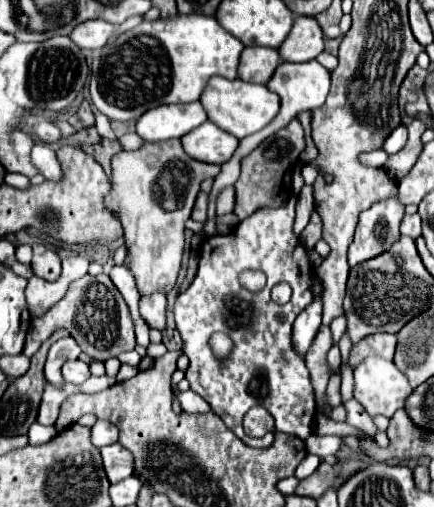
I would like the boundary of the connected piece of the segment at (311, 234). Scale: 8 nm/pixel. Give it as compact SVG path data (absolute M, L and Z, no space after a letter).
M317 213L311 215L309 225L301 233L301 239L303 239L303 243L305 243L307 249L313 249L315 243L321 239L321 217Z

